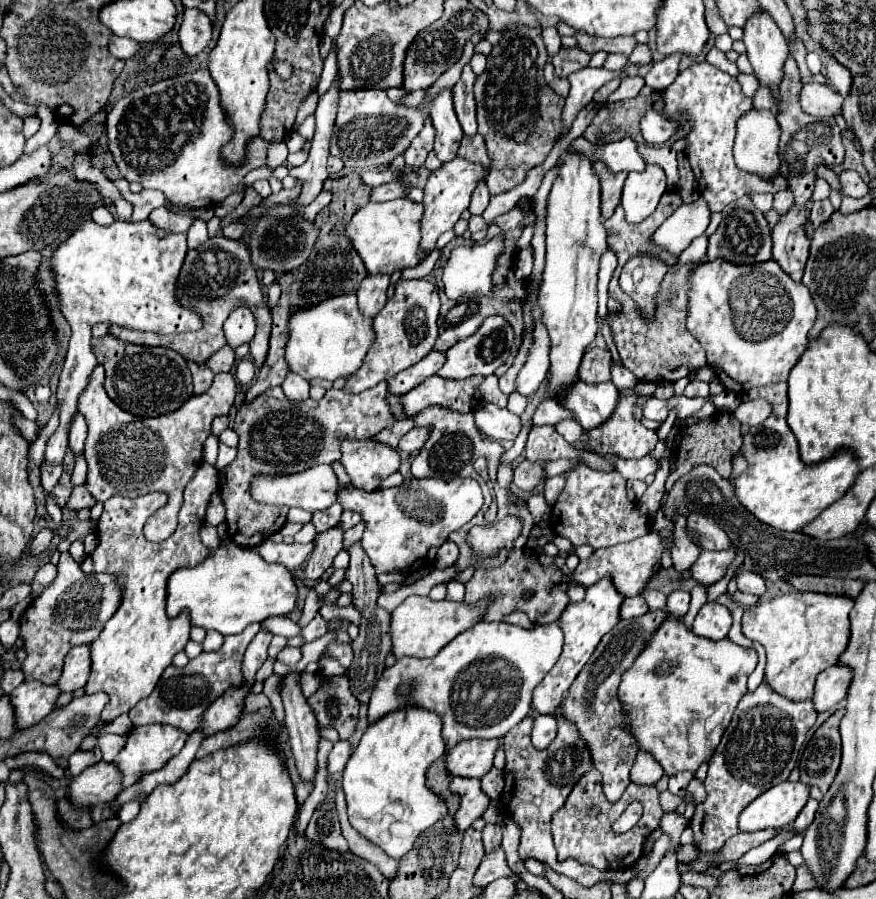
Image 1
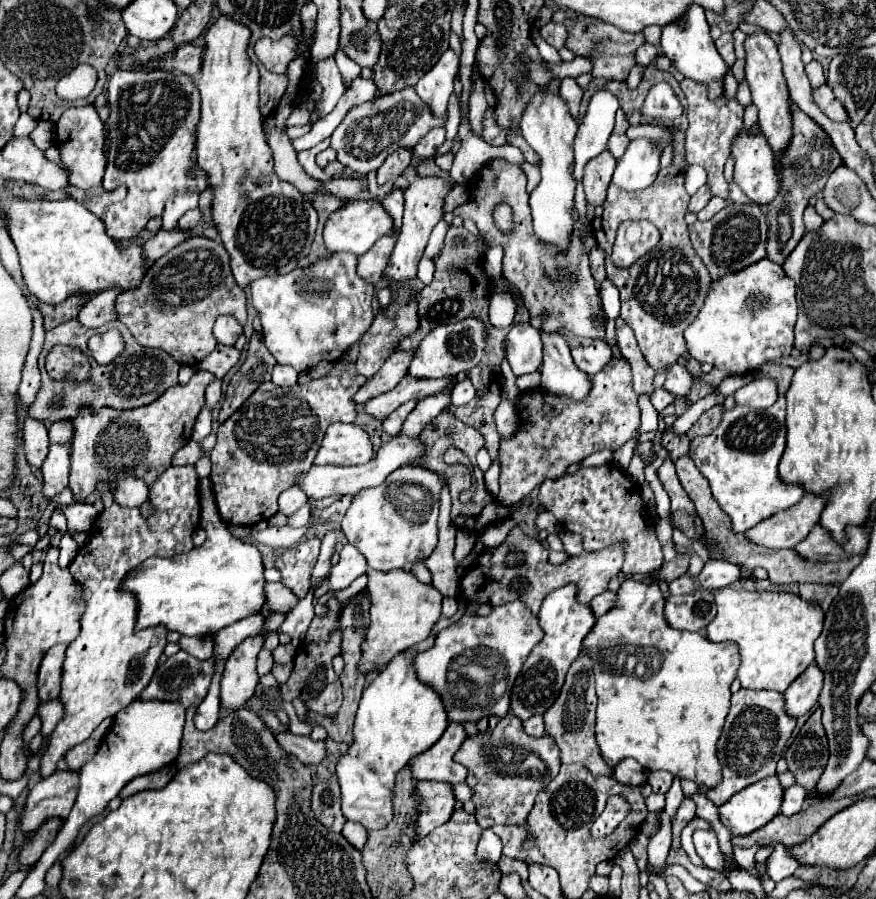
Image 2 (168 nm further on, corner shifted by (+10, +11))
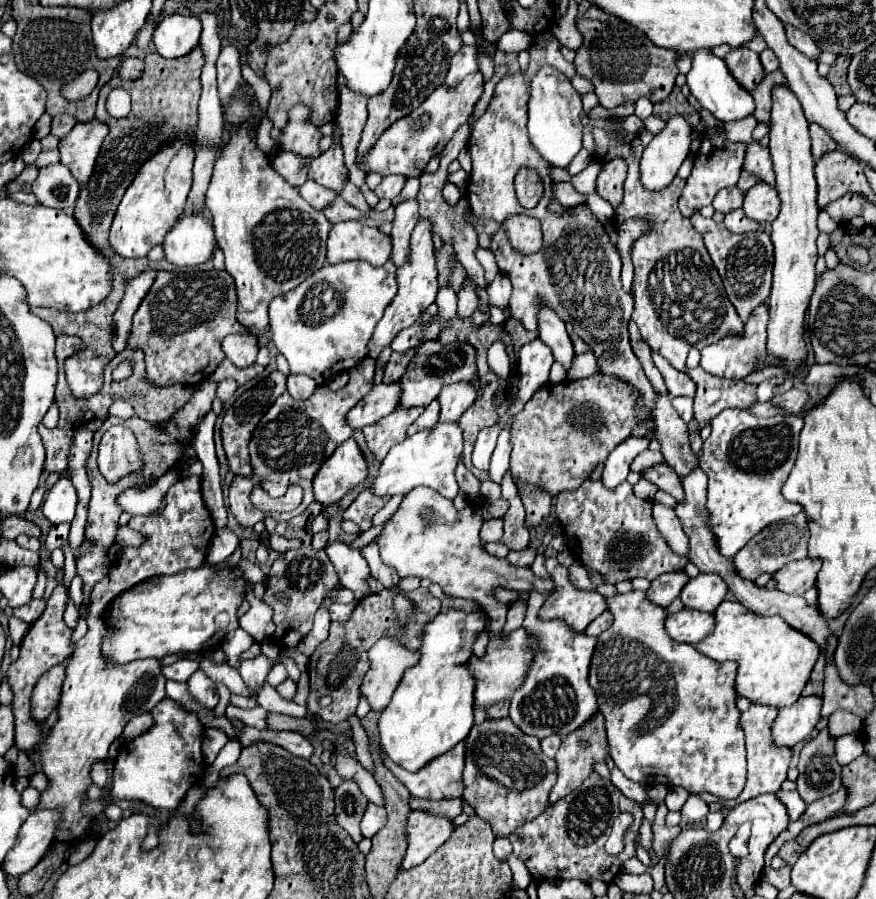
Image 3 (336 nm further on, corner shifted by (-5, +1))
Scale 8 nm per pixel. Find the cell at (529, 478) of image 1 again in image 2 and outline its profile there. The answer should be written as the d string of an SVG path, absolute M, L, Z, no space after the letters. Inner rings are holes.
M612 358L608 362L608 366L604 366L598 374L590 376L590 382L592 382L592 388L590 388L588 396L580 402L574 402L566 396L550 394L540 386L520 392L520 400L516 406L520 426L512 434L512 438L500 438L500 448L498 448L498 460L500 460L500 494L498 494L498 500L502 504L520 502L524 496L528 496L544 480L564 476L566 468L570 464L578 464L586 456L590 456L598 450L604 450L604 448L618 450L632 436L636 436L636 430L640 424L640 408L638 408L638 396L632 390L630 364L624 358Z

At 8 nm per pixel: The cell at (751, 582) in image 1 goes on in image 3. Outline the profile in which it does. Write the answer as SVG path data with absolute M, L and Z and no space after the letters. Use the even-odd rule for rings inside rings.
M699 574L691 578L681 590L679 598L687 608L713 612L727 596L727 584L723 584L721 576L715 574Z

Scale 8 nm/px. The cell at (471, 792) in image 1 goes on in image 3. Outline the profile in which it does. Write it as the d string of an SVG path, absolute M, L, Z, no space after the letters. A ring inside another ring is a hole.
M413 810L407 820L409 848L401 868L407 870L425 862L437 848L443 846L443 842L447 842L447 838L453 832L455 832L453 820L425 810Z

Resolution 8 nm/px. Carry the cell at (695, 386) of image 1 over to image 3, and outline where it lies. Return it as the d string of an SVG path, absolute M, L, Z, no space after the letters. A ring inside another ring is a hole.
M653 352L653 362L659 368L659 372L663 374L671 396L687 396L687 398L695 396L695 382L685 372L671 368L671 364L663 356L659 356L657 352Z

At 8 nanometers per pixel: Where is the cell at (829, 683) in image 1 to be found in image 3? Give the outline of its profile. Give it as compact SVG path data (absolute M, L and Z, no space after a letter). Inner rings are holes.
M803 696L791 708L781 708L773 724L773 740L779 746L795 746L805 740L821 720L821 696Z

